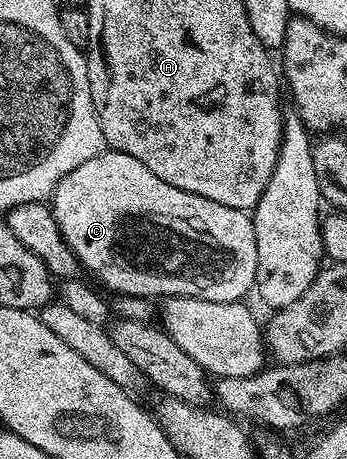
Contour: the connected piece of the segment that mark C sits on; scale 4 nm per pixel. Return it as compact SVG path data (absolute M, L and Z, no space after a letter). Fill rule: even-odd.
M105 149L99 155L90 157L82 165L78 165L70 173L66 173L60 179L60 184L56 186L50 196L50 206L54 217L58 221L60 231L63 232L65 238L72 245L77 256L96 267L99 263L113 263L120 271L125 271L128 275L137 275L141 279L139 290L148 293L151 289L152 271L156 271L156 283L160 286L161 296L179 297L185 295L191 299L201 299L202 301L222 301L223 303L239 303L245 297L247 291L251 292L254 287L256 276L256 265L258 255L258 245L254 237L254 225L252 224L251 214L247 210L239 207L231 207L230 205L222 205L218 201L210 201L210 197L202 197L198 193L190 193L186 189L175 187L173 183L162 181L162 177L158 177L154 173L150 173L150 169L146 169L146 165L142 165L142 161L134 161L134 157L130 157L121 151L113 151Z

